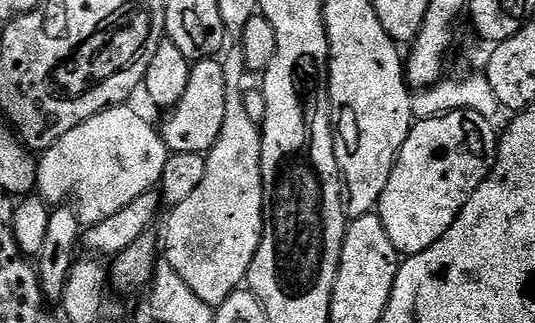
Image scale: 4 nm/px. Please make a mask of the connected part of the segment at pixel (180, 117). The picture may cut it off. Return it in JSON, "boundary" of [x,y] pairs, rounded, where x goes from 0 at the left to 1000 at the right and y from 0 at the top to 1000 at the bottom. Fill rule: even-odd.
{"boundary":[[[409,180],[376,183],[359,195],[355,263],[340,288],[340,313],[312,347],[307,384],[297,384],[295,415],[321,474],[370,474],[381,480],[394,467],[415,412],[415,375],[422,375],[426,307],[426,245]]]}

